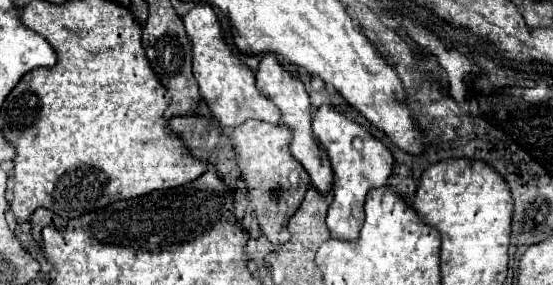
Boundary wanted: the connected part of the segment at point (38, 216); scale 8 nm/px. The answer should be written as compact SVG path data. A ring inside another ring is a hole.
M37 209L31 215L31 235L35 241L41 241L41 229L47 225L53 225L57 229L65 229L65 221L59 215L55 215L53 211L47 211L47 209Z

